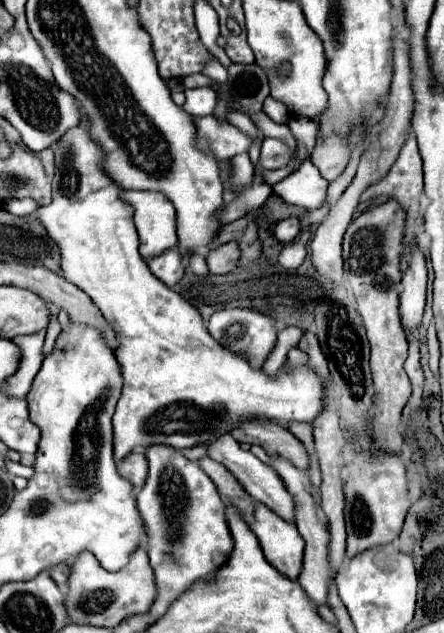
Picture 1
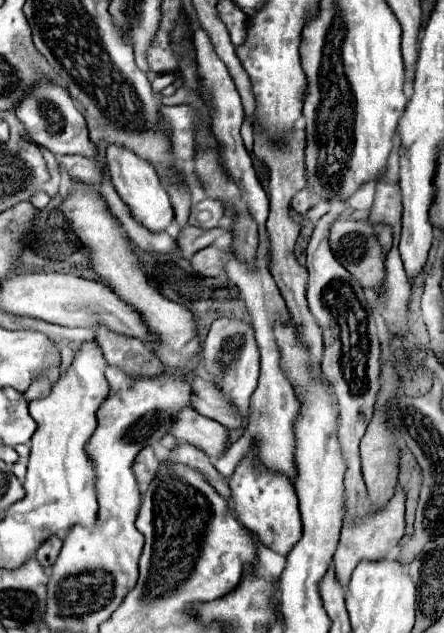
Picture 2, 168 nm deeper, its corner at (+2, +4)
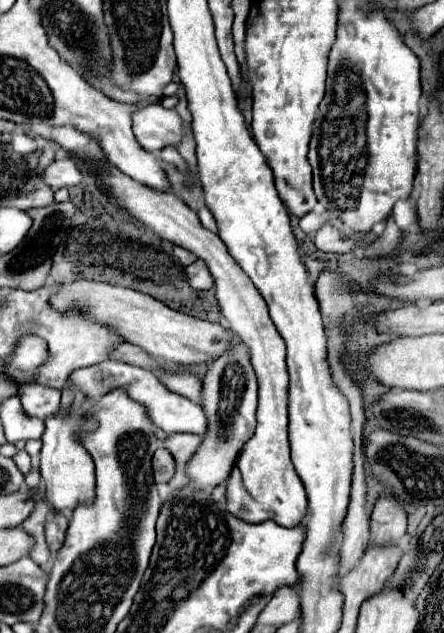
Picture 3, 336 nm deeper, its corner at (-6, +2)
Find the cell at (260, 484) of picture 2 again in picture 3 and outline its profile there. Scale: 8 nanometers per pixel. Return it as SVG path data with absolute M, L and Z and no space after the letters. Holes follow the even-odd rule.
M55 144L57 156L71 158L83 174L93 170L90 175L95 176L99 184L103 184L106 194L112 200L121 200L121 208L129 212L129 216L137 216L137 222L149 228L153 234L169 240L189 252L193 252L199 260L203 260L215 280L215 296L219 300L221 312L229 322L229 328L243 340L249 348L253 370L259 384L259 406L257 406L257 430L253 438L241 448L237 464L227 480L227 508L233 516L247 522L265 522L275 520L285 528L297 526L307 510L307 494L301 478L295 472L295 466L289 456L289 412L287 412L287 390L289 390L289 374L285 366L285 342L279 336L273 320L269 318L267 304L249 276L239 268L239 264L229 256L223 240L205 230L199 222L199 216L181 202L173 192L159 192L149 188L133 178L125 176L121 170L111 166L109 162L95 164L77 160L71 152L63 150Z

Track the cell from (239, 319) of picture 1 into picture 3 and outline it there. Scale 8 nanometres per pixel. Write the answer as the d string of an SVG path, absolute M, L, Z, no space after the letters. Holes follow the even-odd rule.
M243 342L237 344L237 348L233 348L229 354L209 364L209 370L203 378L201 406L207 416L207 432L195 456L191 456L187 462L185 474L195 490L213 490L227 482L239 450L255 432L257 378L249 362L249 350Z

